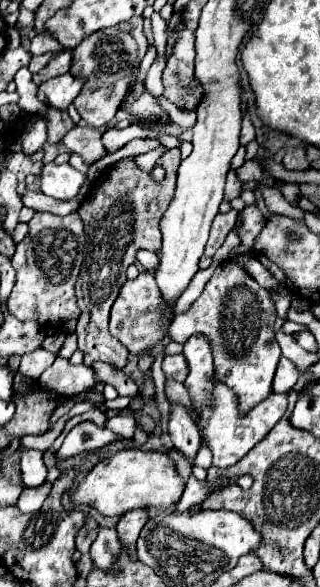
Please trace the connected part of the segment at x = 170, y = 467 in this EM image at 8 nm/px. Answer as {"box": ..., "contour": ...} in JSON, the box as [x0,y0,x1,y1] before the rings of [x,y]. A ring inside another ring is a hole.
{"box":[72,449,184,517],"contour":[[[122,449],[96,463],[72,491],[72,503],[98,509],[106,517],[120,517],[132,509],[172,509],[184,493],[174,461],[160,451]]]}

